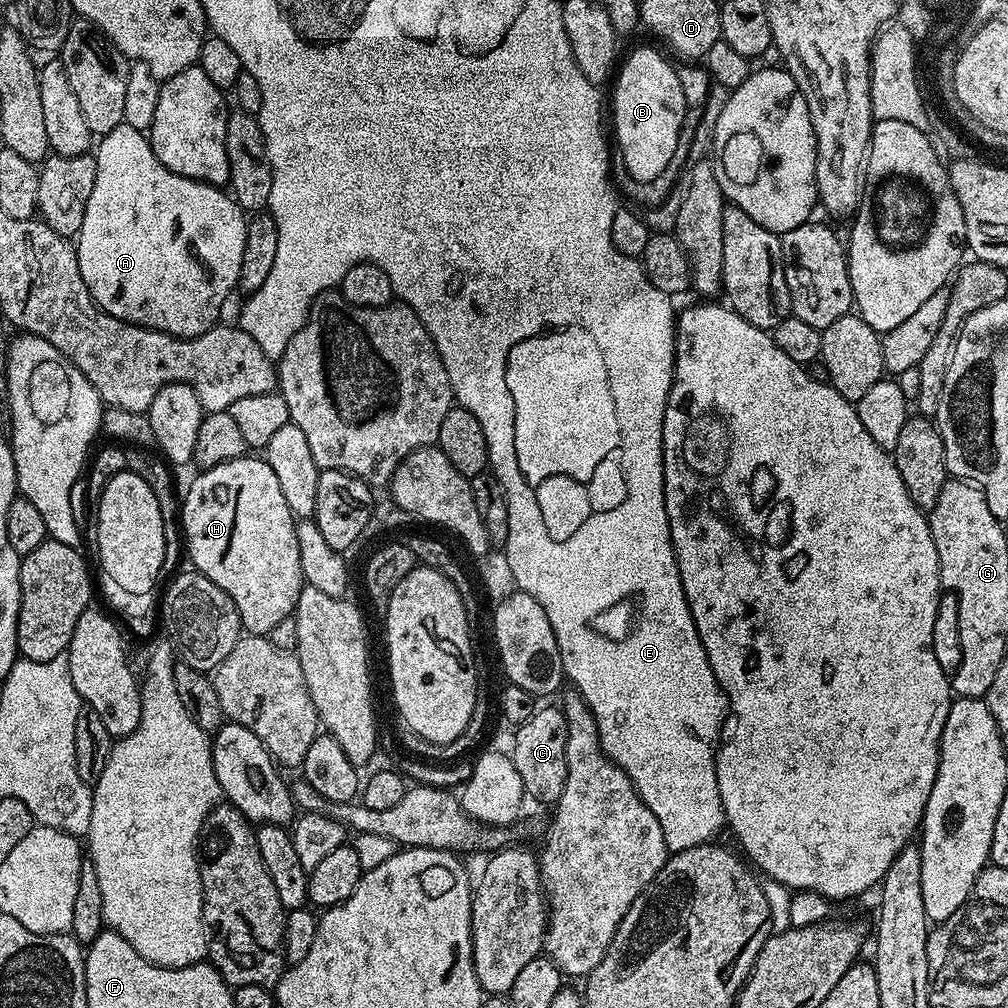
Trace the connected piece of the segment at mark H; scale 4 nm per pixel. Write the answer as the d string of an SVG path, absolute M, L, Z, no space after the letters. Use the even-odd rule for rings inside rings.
M245 454L238 460L231 460L213 468L206 468L199 473L200 477L189 486L188 493L185 496L183 493L182 496L182 536L186 541L187 559L188 556L192 559L191 567L206 578L210 578L210 582L214 582L214 586L221 588L232 599L240 615L241 629L254 636L267 636L270 630L274 630L274 626L278 626L278 622L282 622L282 618L295 613L298 594L306 586L306 581L302 574L302 558L298 558L297 517L292 515L290 506L286 506L286 498L278 487L278 478L275 476L274 470L270 470L268 461L263 458L255 460L252 456L255 455Z

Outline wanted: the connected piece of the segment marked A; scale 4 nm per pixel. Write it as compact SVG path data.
M119 124L114 130L99 137L94 148L96 158L96 177L94 190L90 190L90 202L86 202L86 218L82 218L82 230L75 237L76 257L82 270L82 278L103 312L109 312L114 318L125 320L131 324L140 324L144 328L156 328L171 336L200 336L206 330L217 327L220 307L228 300L228 295L237 291L242 270L242 254L246 250L246 226L248 216L243 208L223 187L206 182L198 182L194 178L186 178L166 170L152 149L151 139L141 129L129 124Z

